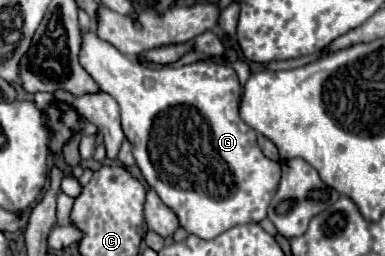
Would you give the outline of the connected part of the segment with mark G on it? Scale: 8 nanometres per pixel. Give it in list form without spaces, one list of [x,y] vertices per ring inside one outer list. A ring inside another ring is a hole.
[[[93,30],[83,36],[79,58],[81,66],[97,82],[97,86],[119,104],[123,132],[133,146],[133,158],[141,170],[141,176],[149,188],[157,192],[161,202],[177,214],[181,226],[189,234],[211,240],[225,232],[225,228],[235,224],[259,224],[267,216],[269,202],[281,180],[281,166],[259,150],[255,130],[241,120],[241,86],[231,66],[195,62],[189,66],[147,68],[133,62],[133,58],[123,56],[111,44],[97,40]]]

